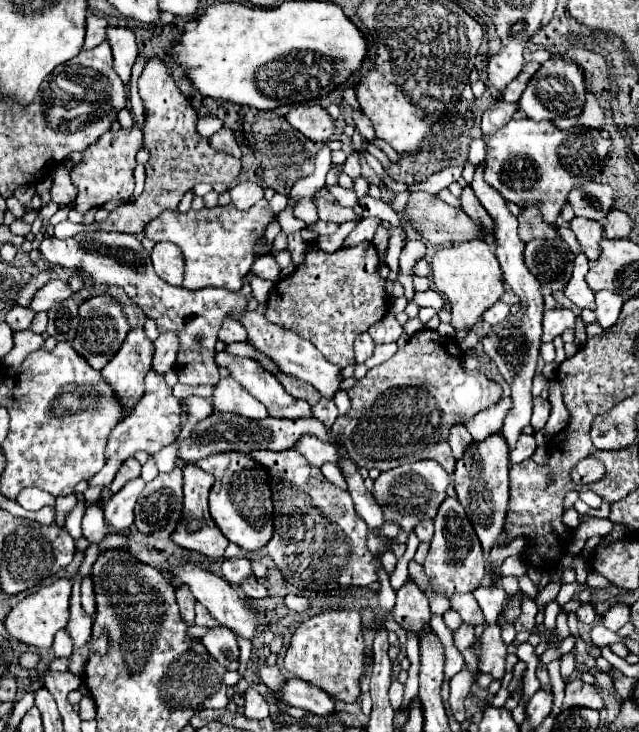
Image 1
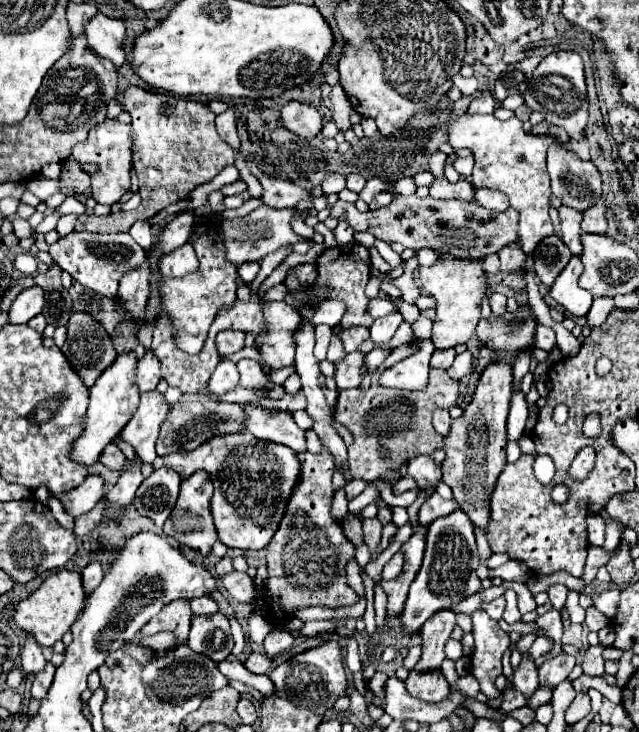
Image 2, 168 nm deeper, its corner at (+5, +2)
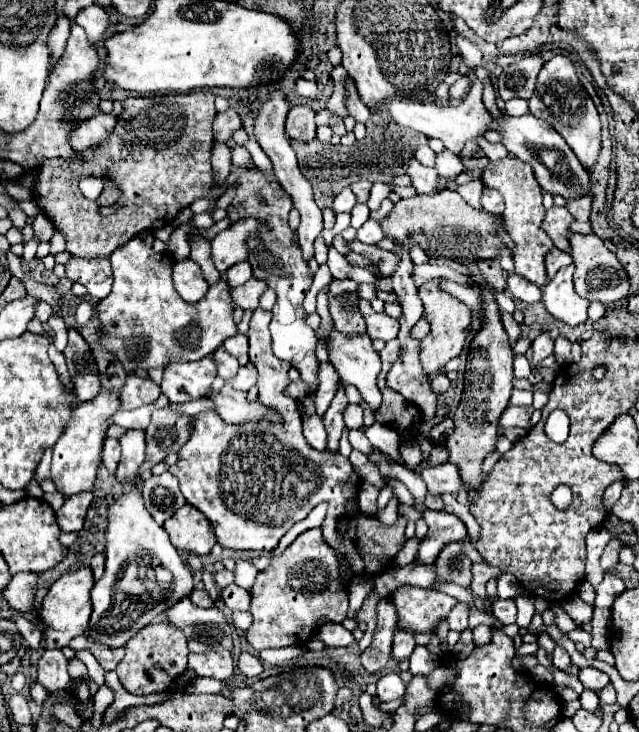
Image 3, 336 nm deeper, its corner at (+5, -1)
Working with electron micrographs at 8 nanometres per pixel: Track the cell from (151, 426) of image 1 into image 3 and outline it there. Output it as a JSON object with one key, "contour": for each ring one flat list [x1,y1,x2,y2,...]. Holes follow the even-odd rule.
{"contour":[[81,492,65,500,65,504,55,512,61,532,79,532,83,528,85,512,93,500,91,492]]}

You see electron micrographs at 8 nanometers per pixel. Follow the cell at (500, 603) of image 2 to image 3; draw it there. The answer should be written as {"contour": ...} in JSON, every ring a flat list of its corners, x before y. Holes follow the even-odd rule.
{"contour":[[473,564,473,580,471,580,471,588,475,590,475,594,479,594,479,596,485,600,489,612,491,612,491,602,487,600,485,584,487,584,491,578,499,578,497,570,499,570,499,568,489,566,489,564]]}

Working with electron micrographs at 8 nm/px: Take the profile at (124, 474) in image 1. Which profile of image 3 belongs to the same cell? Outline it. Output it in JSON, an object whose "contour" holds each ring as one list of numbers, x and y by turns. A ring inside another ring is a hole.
{"contour":[[105,438,105,444,103,444,103,464,105,464,105,468,111,474,115,474,117,464,119,464,119,458,121,458,119,440,117,438]]}

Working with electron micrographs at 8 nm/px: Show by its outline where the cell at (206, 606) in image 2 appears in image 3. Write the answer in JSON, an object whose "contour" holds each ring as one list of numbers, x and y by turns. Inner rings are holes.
{"contour":[[195,588,195,590,191,592,191,600,193,600,193,604,197,604,197,606,201,606,201,608,211,608,211,606,213,606,213,600,211,600,211,596,207,594,205,588]]}

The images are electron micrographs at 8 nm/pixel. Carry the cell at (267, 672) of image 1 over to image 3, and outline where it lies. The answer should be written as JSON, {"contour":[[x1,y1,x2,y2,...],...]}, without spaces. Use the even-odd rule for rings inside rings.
{"contour":[[241,652,239,658,237,658,237,668,241,670,243,676,255,678,255,676,261,674,263,664,261,664,261,660,259,660,257,656,253,656,253,654,249,654,249,652]]}

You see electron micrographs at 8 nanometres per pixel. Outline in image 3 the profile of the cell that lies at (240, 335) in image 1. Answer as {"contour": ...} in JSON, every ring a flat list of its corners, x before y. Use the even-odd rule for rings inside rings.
{"contour":[[237,334,237,336,233,336,231,340,225,340,223,348,225,348,229,354,233,354,233,356,239,360,239,364,245,366,245,364,249,362,249,356,247,356,247,336,245,336,245,334]]}

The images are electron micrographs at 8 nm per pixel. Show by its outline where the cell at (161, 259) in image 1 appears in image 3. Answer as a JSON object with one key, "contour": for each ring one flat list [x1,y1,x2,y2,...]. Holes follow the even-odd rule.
{"contour":[[181,260,175,264,173,282,175,282,177,292,183,296,183,300,191,304,199,302,209,290,207,280,201,276,199,264,193,260]]}

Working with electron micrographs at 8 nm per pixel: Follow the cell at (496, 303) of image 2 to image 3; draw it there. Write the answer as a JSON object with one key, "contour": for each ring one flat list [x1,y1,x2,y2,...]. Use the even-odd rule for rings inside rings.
{"contour":[[501,312,501,320,503,320,505,332,507,332,507,336,509,336,509,342,515,344,515,342,521,338,521,326,519,326,519,324,513,320,513,316,507,314,507,312]]}

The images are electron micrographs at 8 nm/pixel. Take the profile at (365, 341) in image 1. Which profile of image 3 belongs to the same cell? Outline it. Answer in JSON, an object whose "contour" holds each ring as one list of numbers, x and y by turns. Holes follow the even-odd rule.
{"contour":[[343,292,335,298,331,298,329,300,329,312,331,312,335,326,341,332,347,332,347,334,365,332,365,320,359,312,359,298,353,292,347,292,347,294]]}

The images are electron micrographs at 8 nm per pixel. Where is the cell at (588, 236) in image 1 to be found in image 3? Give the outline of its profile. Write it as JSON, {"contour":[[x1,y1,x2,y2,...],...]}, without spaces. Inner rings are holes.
{"contour":[[559,206,549,208,543,222,541,222,541,228,549,234,555,248,559,248,563,252,569,252,569,236,571,236,569,224,571,222,573,222,573,216,569,214,569,210,559,208]]}

